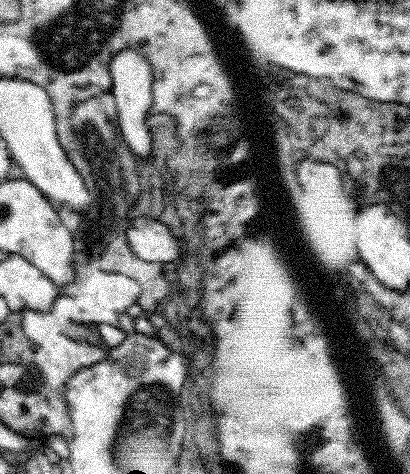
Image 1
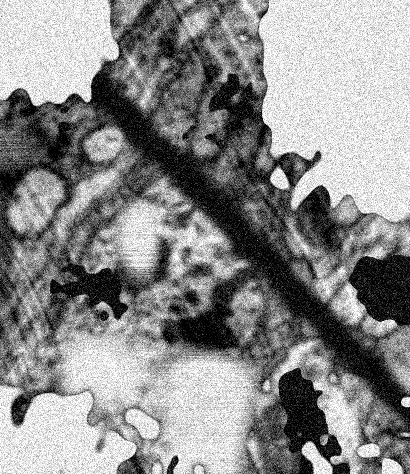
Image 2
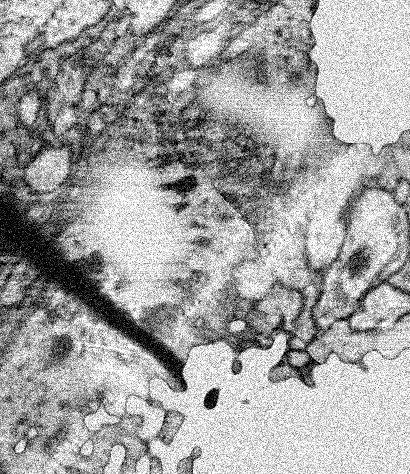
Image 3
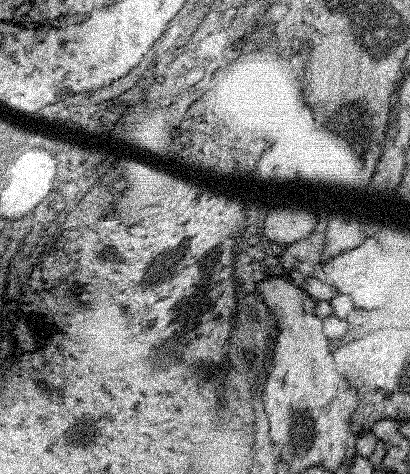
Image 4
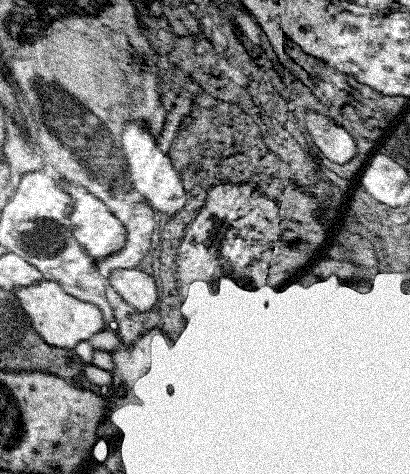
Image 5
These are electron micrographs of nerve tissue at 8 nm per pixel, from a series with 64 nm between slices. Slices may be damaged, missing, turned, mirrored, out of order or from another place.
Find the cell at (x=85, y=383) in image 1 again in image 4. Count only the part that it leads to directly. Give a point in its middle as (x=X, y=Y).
(x=312, y=418)

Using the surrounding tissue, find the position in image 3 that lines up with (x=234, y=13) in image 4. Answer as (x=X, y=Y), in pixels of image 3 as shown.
(x=226, y=17)

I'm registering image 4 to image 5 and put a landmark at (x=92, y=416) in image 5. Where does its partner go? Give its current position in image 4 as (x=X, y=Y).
(x=342, y=365)

